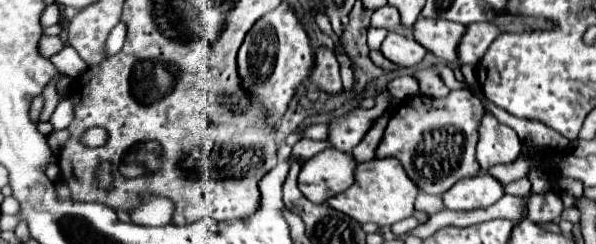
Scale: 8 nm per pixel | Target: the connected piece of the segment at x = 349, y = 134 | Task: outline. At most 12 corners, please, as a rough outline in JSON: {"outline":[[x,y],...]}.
{"outline":[[392,94],[376,96],[370,110],[354,110],[330,126],[334,148],[350,152],[370,124],[388,110]]}

